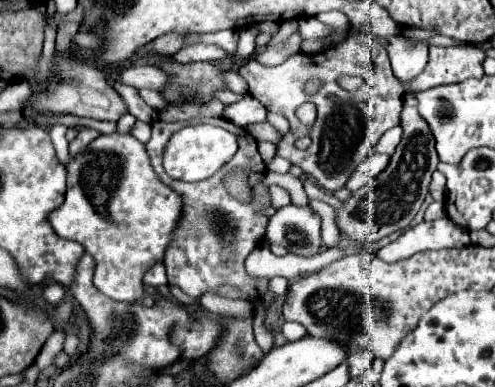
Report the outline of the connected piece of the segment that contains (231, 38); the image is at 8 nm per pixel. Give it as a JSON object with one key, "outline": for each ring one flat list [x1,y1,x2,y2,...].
{"outline":[[221,30,221,32,213,32,213,34,193,34,189,36,187,44,195,44,195,42,209,42,209,44,217,44,223,50,227,50,229,56,233,56,237,52,237,42,239,42,239,32,237,30]]}

